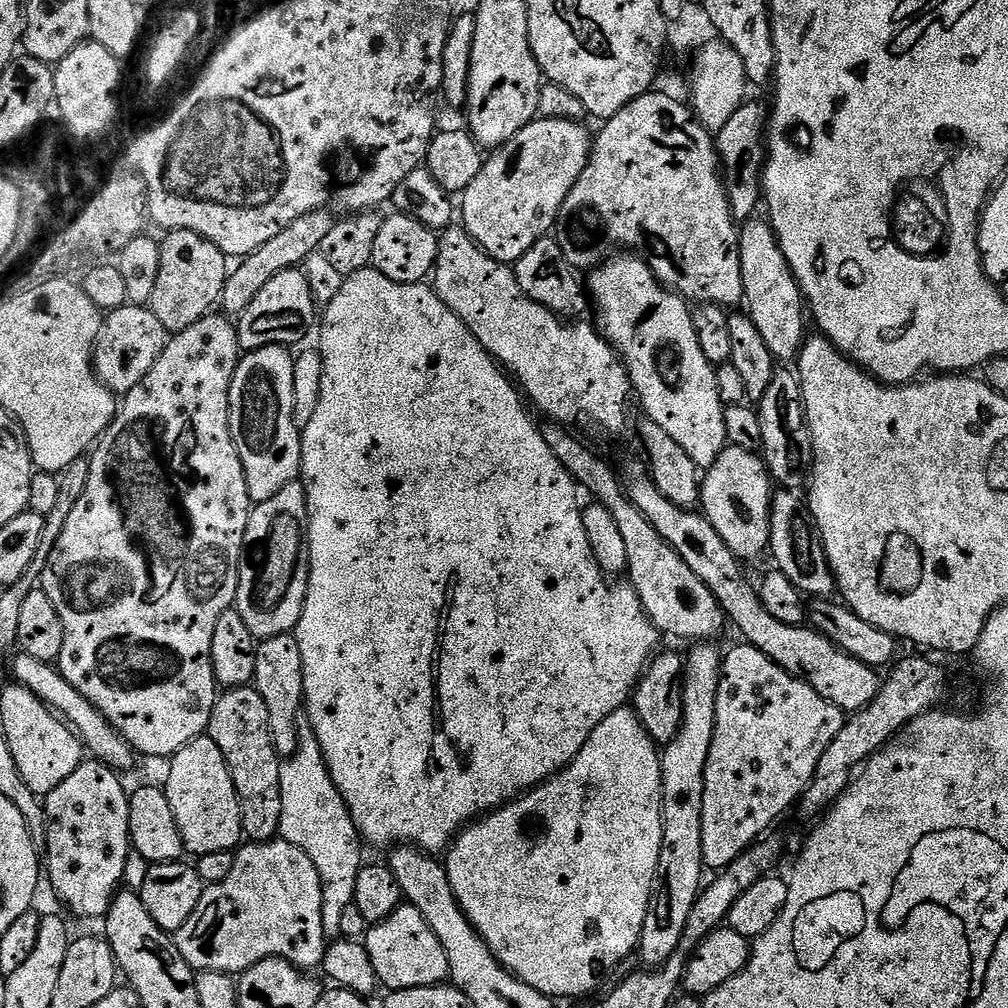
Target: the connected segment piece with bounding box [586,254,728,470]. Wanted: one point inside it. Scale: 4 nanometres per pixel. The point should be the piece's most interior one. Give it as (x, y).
(650, 327)

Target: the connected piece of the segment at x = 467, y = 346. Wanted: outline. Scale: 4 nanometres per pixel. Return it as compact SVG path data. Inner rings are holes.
M369 266L369 267L367 267L367 268L364 268L364 269L360 269L360 270L358 270L358 271L357 271L357 272L356 272L356 273L352 273L352 274L350 274L350 275L349 275L349 276L345 276L345 277L344 277L344 281L343 281L343 282L342 282L342 284L341 284L341 290L340 290L340 291L338 291L338 294L336 294L336 295L334 295L334 298L333 298L333 300L332 300L332 301L330 301L330 303L329 303L329 304L326 304L326 305L323 305L323 308L322 308L322 315L321 315L321 316L320 316L320 317L319 317L319 320L318 320L318 332L319 332L319 328L320 328L320 345L318 345L318 351L319 351L319 353L320 353L320 357L321 357L321 358L322 358L322 394L321 394L321 395L320 395L320 397L319 397L319 398L318 398L318 407L317 407L317 408L315 408L315 409L314 409L314 418L310 418L310 422L309 422L309 423L308 423L308 424L307 424L307 426L306 426L306 427L304 427L304 429L302 429L302 435L301 435L301 437L300 437L300 445L301 445L301 446L302 446L302 462L301 462L301 463L300 463L300 471L301 471L301 473L302 473L302 483L303 483L303 485L304 485L304 489L305 489L305 490L306 490L306 498L307 498L307 499L308 499L308 526L307 526L307 529L306 529L306 555L307 555L307 557L308 557L308 589L307 589L307 590L306 590L306 602L305 602L305 603L304 603L304 605L303 605L303 606L302 606L302 618L298 618L298 622L297 622L297 623L296 623L296 626L295 626L295 629L294 629L294 635L295 635L295 638L296 638L296 641L297 641L297 642L298 642L298 650L302 650L302 674L303 674L303 675L304 675L304 707L303 707L303 711L305 711L305 712L307 712L307 713L308 713L308 716L309 716L309 718L310 718L310 722L312 722L312 723L313 723L313 728L314 728L314 732L315 732L315 733L316 733L316 735L317 735L317 740L318 740L318 744L319 744L319 746L321 746L321 750L322 750L322 754L323 754L323 755L324 755L324 758L325 758L325 764L326 764L326 766L327 766L327 767L328 767L328 768L329 768L329 774L330 774L330 778L332 778L332 779L333 779L333 782L334 782L334 786L336 786L336 787L337 787L337 790L339 790L339 791L340 791L340 792L341 792L341 796L342 796L342 798L343 798L343 799L344 799L344 800L345 800L345 804L346 804L346 806L347 806L347 807L348 807L348 808L349 808L349 812L350 812L350 818L352 818L352 819L353 819L353 822L354 822L354 826L355 826L355 827L356 827L356 828L357 828L357 830L358 830L358 832L359 832L359 833L360 833L360 835L361 835L361 837L363 837L363 839L364 839L364 840L365 840L365 841L367 841L367 843L368 843L368 844L369 844L369 842L370 842L370 843L372 843L372 844L388 844L388 845L387 845L387 846L411 846L411 847L414 847L414 848L418 848L418 849L420 849L420 851L421 851L421 852L426 852L426 853L429 853L429 854L440 854L440 853L443 853L443 852L444 852L444 851L445 851L445 849L447 849L447 848L448 848L448 847L449 847L449 845L451 845L451 843L452 843L452 841L453 841L453 840L455 840L455 839L456 839L456 837L457 837L457 835L458 835L458 833L459 833L459 832L460 832L460 831L461 831L461 829L463 829L463 828L464 828L464 827L465 827L465 826L467 826L467 825L469 825L469 824L471 824L471 823L473 823L473 821L475 821L475 820L476 820L476 819L477 819L477 818L479 818L479 817L481 817L481 816L483 816L483 815L485 815L485 814L487 814L487 813L490 813L490 812L495 812L495 811L496 811L496 809L497 809L497 808L500 808L500 807L501 807L501 806L502 806L502 805L504 805L504 804L506 804L506 803L508 803L508 801L509 801L509 800L515 800L515 799L516 799L516 797L517 797L517 796L522 796L522 795L524 795L524 793L526 793L526 792L530 792L530 791L532 791L532 789L533 789L533 788L536 788L536 787L538 787L538 785L540 785L540 784L543 784L543 783L544 783L544 781L546 781L546 780L548 780L548 779L550 779L550 778L551 778L551 777L552 777L552 776L555 776L555 775L556 775L556 773L558 773L558 772L561 772L561 770L562 770L562 769L564 769L564 767L565 767L565 766L566 766L566 765L568 765L568 764L569 764L569 763L570 763L570 762L571 762L571 761L572 761L572 760L573 760L573 759L574 759L574 758L575 758L575 757L576 757L576 756L577 756L577 755L578 755L578 753L579 753L579 752L580 752L580 751L581 751L581 750L582 750L582 746L586 746L586 742L587 742L587 741L588 741L588 739L589 739L589 738L590 738L590 734L591 734L591 733L592 733L592 731L593 731L593 730L594 730L594 729L595 729L595 728L597 728L597 726L599 726L599 725L600 725L600 723L602 723L602 721L603 721L603 720L605 720L605 719L606 719L606 718L610 718L610 714L614 714L614 710L618 710L618 709L619 709L619 708L622 708L622 707L625 707L625 705L627 705L627 704L628 704L628 703L629 703L629 700L630 700L630 697L631 697L631 696L632 696L632 695L633 695L633 693L635 693L635 691L636 691L636 685L637 685L637 684L639 684L639 683L640 683L640 678L641 678L641 676L643 676L643 675L644 675L644 669L645 669L645 668L647 668L647 667L648 667L648 665L649 665L649 663L650 663L650 661L651 661L651 660L652 660L652 659L653 659L653 657L655 657L655 656L656 656L656 655L657 655L657 652L658 652L658 649L656 649L656 647L658 647L658 646L659 646L659 644L660 644L660 640L661 640L661 641L662 641L662 634L661 634L661 633L660 633L660 631L659 631L659 630L658 630L658 629L657 629L657 628L656 628L656 627L654 627L654 626L653 626L653 624L652 624L652 619L651 619L651 618L650 618L650 617L649 617L649 616L647 616L647 614L645 614L645 613L644 613L644 607L643 607L643 606L642 606L642 602L641 602L641 601L640 601L640 599L639 599L639 598L638 598L638 594L637 594L637 593L636 593L636 591L635 591L635 590L634 590L634 589L632 589L632 585L631 585L631 583L628 583L628 582L612 582L612 583L610 583L610 580L609 580L609 577L607 577L607 576L605 576L605 574L604 574L604 572L603 572L603 571L602 571L602 570L601 570L601 569L600 569L600 567L599 567L599 566L598 566L598 562L597 562L597 561L596 561L596 559L595 559L595 558L594 558L594 550L590 550L590 538L586 538L586 526L582 526L582 503L581 503L581 504L580 504L580 496L581 496L581 493L580 493L580 492L579 492L579 491L578 491L578 485L577 485L577 482L576 482L576 479L574 479L574 478L573 478L573 476L571 476L571 475L570 475L570 474L569 474L569 472L568 472L568 471L567 471L567 470L566 470L566 466L562 466L562 462L558 462L558 458L554 458L554 454L553 454L553 453L552 453L552 451L550 451L550 446L546 446L546 438L545 438L545 437L544 437L544 434L543 434L543 431L541 431L541 429L540 429L540 428L539 428L539 427L538 427L538 424L537 424L537 428L536 428L536 424L535 424L535 422L534 422L534 421L532 421L532 420L531 420L531 418L530 418L530 417L528 417L528 412L529 412L529 409L528 409L528 408L527 408L527 407L526 407L526 404L525 404L525 401L524 401L524 400L523 400L523 399L522 399L522 396L521 396L521 393L520 393L520 392L519 392L519 391L518 391L518 388L517 388L517 385L516 385L516 384L515 384L515 383L513 383L513 381L512 381L512 380L511 380L511 379L508 379L508 378L507 378L507 377L506 377L506 373L505 373L505 371L504 371L504 369L503 369L503 368L501 368L501 367L500 367L500 365L499 365L499 364L497 364L497 363L496 363L496 361L495 361L495 360L493 360L493 358L492 358L492 356L491 356L491 355L490 355L490 354L489 354L489 353L488 353L488 352L487 352L487 350L486 350L486 349L485 349L485 348L484 348L484 347L483 347L483 346L481 346L481 344L480 344L480 343L479 343L479 342L478 342L478 338L474 338L474 334L470 334L470 330L469 330L469 329L468 329L468 328L467 328L467 327L466 327L466 325L465 325L465 324L464 324L464 323L462 323L462 321L460 321L460 319L458 319L458 318L457 318L457 316L456 316L456 315L454 315L454 314L453 314L453 313L452 313L452 312L451 312L451 310L450 310L450 309L449 309L449 308L447 308L447 306L446 306L446 305L445 305L445 304L444 304L444 303L443 303L443 302L442 302L442 298L441 298L441 297L440 297L440 295L438 295L438 294L437 294L437 292L436 292L436 290L435 290L435 287L432 287L432 286L429 286L429 285L428 285L428 284L427 284L427 283L423 283L423 284L399 284L399 283L398 283L398 282L390 282L390 278L386 278L386 274L382 274L382 273L381 273L381 272L380 272L380 271L378 271L378 270L377 270L377 268L374 268L374 267L371 267L371 266Z

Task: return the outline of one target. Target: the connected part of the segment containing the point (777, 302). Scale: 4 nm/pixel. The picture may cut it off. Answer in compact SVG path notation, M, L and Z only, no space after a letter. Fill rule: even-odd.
M753 218L739 229L740 265L744 283L743 303L748 304L746 315L758 326L758 334L766 341L770 354L777 362L799 361L804 348L804 316L806 320L806 301L786 258L782 246L774 234L771 224L764 218Z

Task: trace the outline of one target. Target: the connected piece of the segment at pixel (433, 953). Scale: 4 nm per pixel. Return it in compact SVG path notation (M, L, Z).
M401 906L390 914L390 918L383 920L381 924L369 927L366 933L366 947L370 954L370 962L374 962L376 979L385 989L395 990L397 988L425 988L435 984L443 984L449 979L448 963L446 962L446 950L442 950L442 942L434 938L434 930L418 914L418 910L411 906Z

